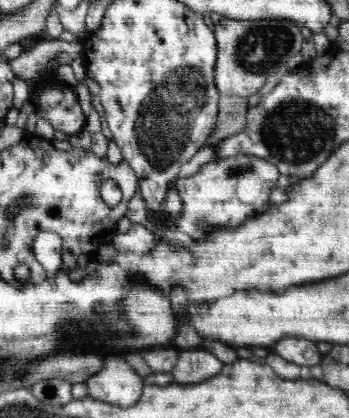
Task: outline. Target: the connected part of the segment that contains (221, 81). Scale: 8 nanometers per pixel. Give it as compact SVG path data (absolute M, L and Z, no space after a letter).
M223 18L215 25L217 63L215 63L214 83L218 93L249 97L261 89L269 75L286 66L295 55L301 53L304 38L301 26L289 19L261 19L237 21Z

